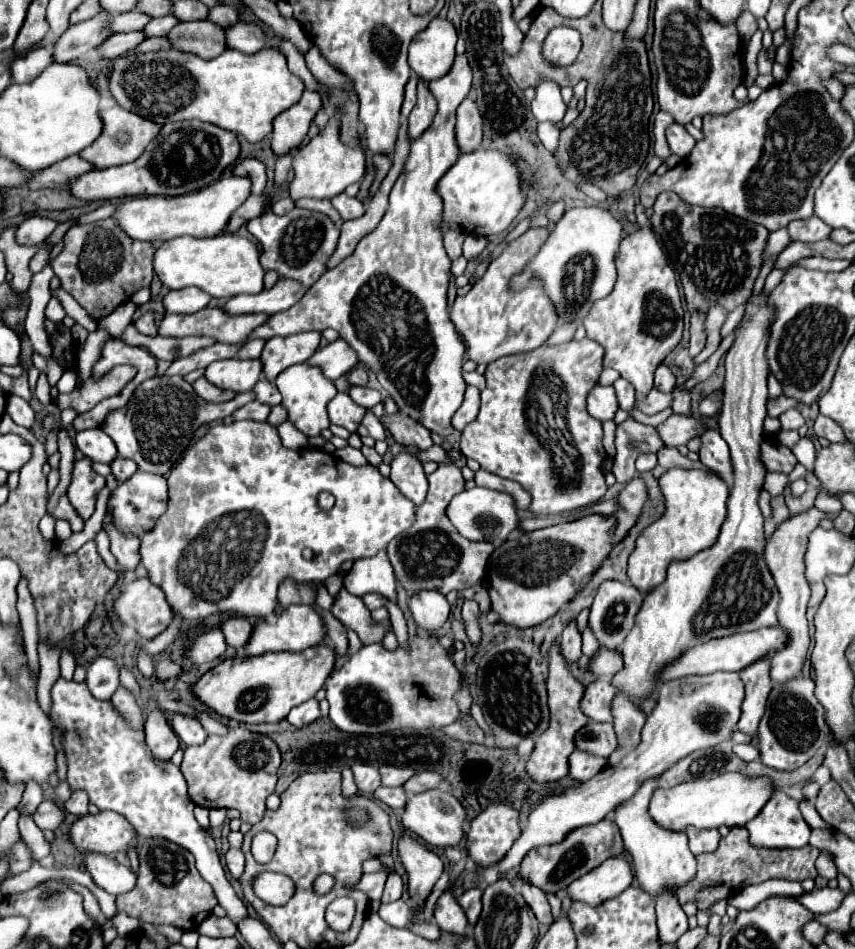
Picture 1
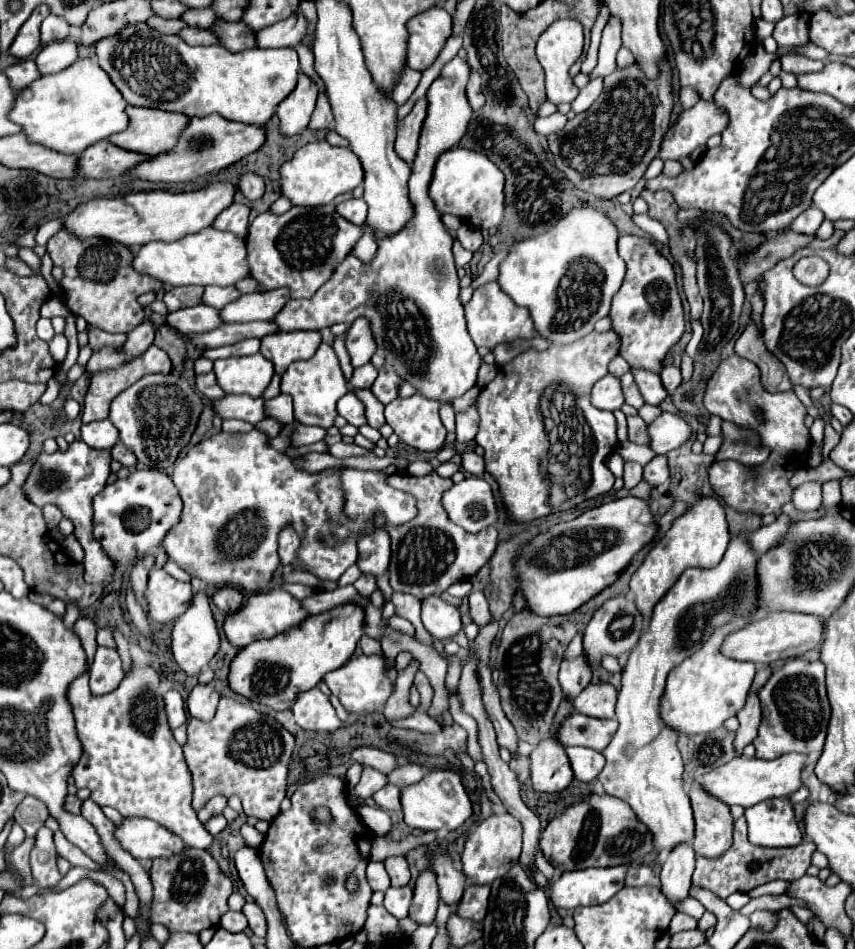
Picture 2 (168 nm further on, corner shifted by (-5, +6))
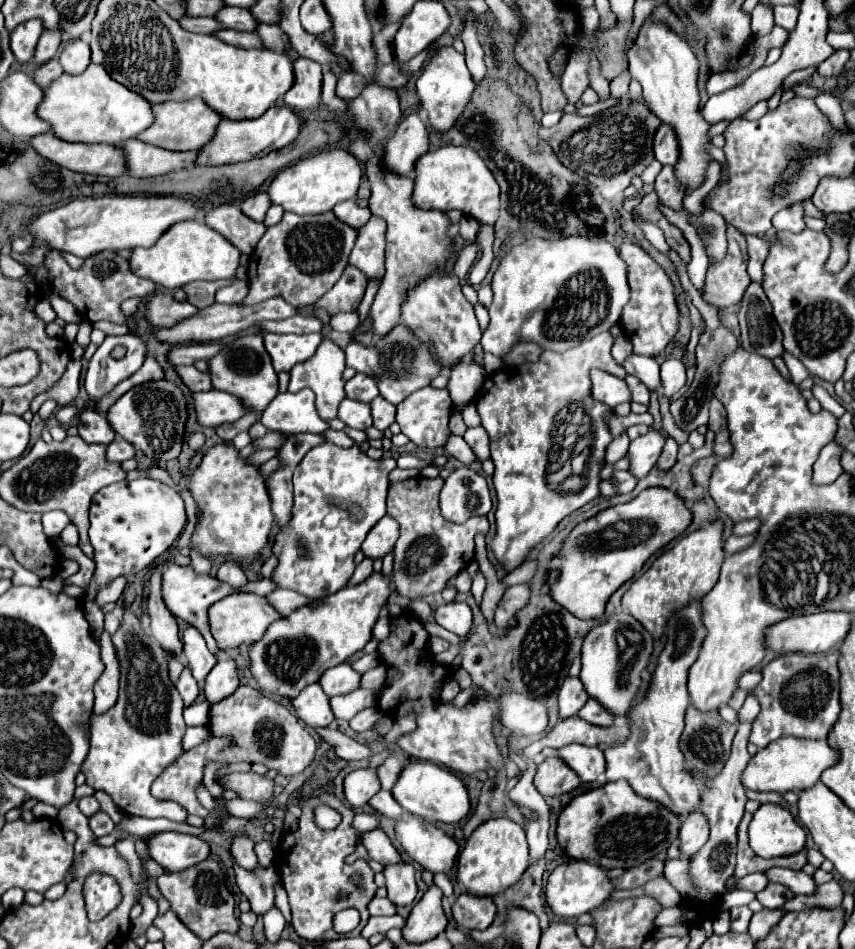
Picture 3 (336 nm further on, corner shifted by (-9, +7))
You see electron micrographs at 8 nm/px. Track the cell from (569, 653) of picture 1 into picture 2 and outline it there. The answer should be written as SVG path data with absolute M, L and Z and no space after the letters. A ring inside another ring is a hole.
M585 653L575 659L563 659L559 669L559 683L563 687L563 695L575 699L593 679L593 669Z

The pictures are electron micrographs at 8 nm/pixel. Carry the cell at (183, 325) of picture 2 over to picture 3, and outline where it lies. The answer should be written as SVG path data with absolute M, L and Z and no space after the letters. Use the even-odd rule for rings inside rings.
M155 294L145 300L145 320L151 326L173 326L187 316L193 316L197 308L189 302L177 302L171 294Z

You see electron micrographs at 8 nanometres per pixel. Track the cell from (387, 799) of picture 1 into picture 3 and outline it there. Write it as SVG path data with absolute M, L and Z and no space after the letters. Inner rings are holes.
M385 790L377 792L377 794L369 800L369 806L371 806L373 810L377 810L379 814L387 816L387 818L397 818L397 816L403 814L403 808L397 804L397 800L393 798L393 794L391 794L391 792L385 792Z

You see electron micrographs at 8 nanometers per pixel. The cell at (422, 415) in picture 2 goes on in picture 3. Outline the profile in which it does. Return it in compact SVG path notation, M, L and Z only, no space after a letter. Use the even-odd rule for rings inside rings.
M425 386L417 392L413 392L407 400L403 400L397 406L397 422L401 426L401 432L415 444L421 448L439 448L445 444L445 440L449 438L449 416L453 410L453 402L451 396L445 388L433 388L433 386Z

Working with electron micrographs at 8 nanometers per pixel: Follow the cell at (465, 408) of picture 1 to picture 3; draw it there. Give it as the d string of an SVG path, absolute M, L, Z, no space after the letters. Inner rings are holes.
M481 426L479 428L471 428L471 430L467 430L463 434L463 438L469 442L469 446L475 452L479 462L485 462L491 456L489 454L489 436L487 436L485 428L481 428Z

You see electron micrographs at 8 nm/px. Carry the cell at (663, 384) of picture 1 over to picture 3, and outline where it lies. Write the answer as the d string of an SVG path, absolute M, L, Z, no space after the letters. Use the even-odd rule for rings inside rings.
M665 360L661 364L661 394L673 396L685 386L685 366L681 360Z

